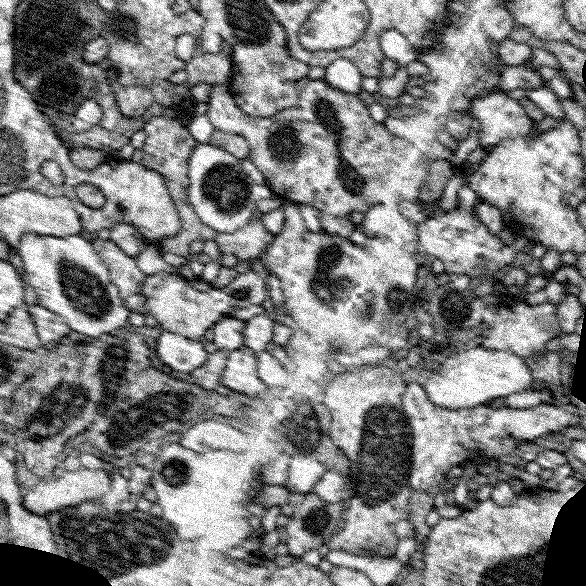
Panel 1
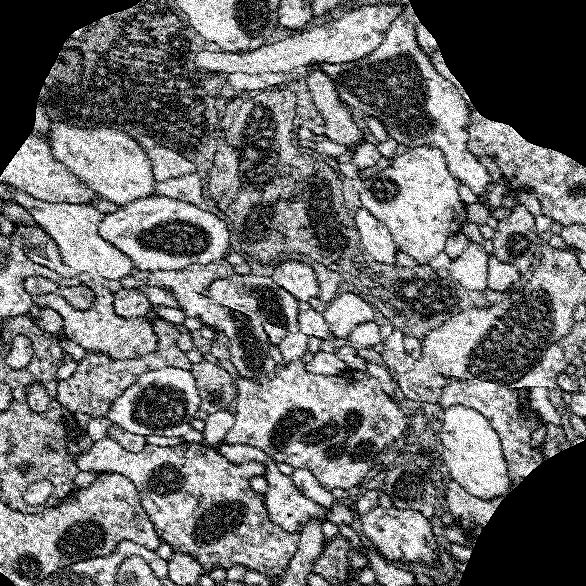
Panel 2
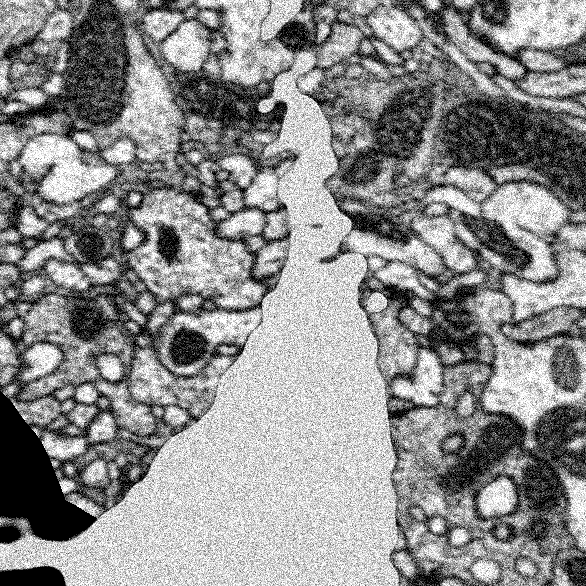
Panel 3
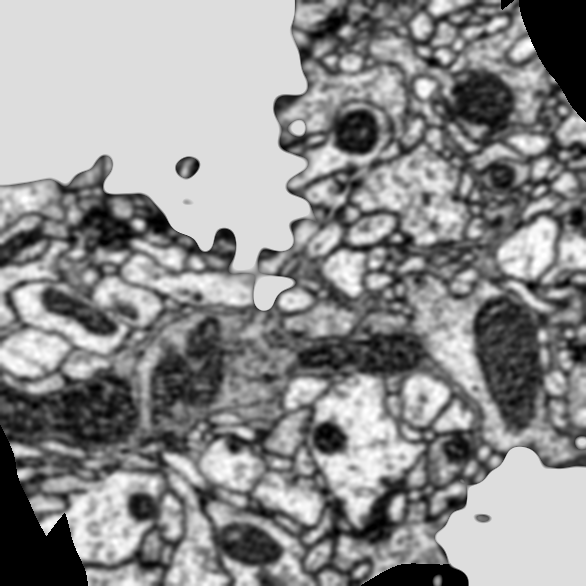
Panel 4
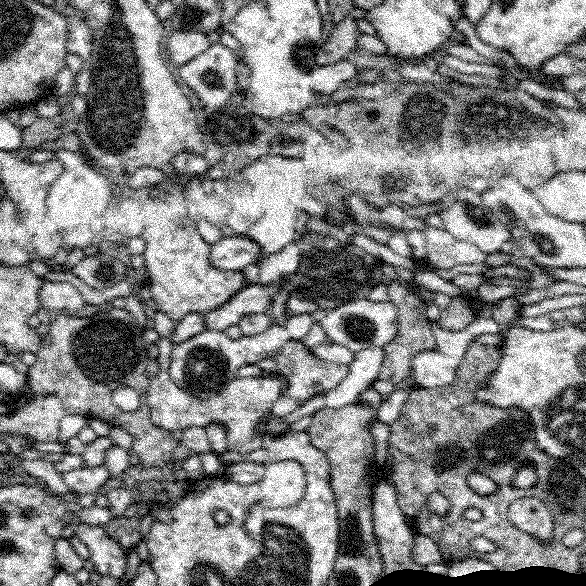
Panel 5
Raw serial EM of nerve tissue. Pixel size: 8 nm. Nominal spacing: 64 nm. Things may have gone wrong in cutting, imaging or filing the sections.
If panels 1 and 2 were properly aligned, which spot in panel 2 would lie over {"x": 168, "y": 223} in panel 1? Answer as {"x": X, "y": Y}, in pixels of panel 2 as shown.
{"x": 151, "y": 341}

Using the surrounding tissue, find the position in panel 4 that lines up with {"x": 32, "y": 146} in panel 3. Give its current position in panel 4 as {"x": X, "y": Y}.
{"x": 550, "y": 260}

